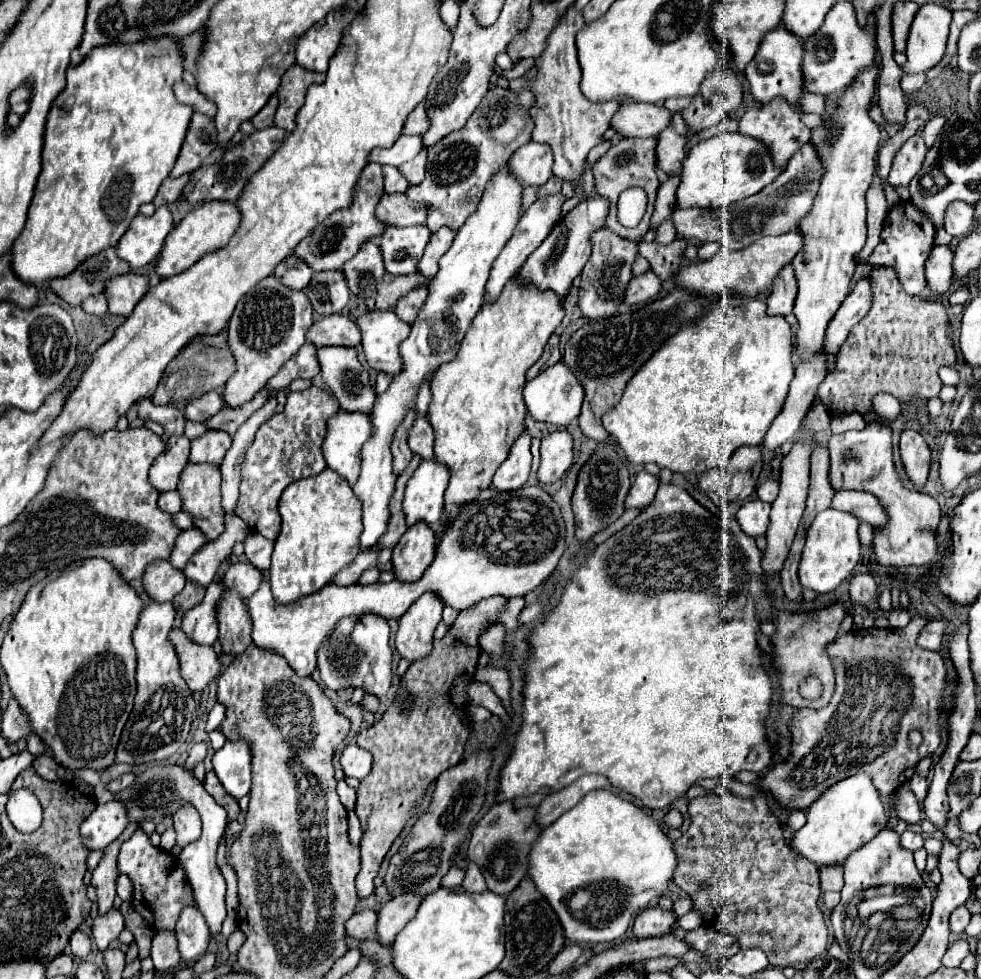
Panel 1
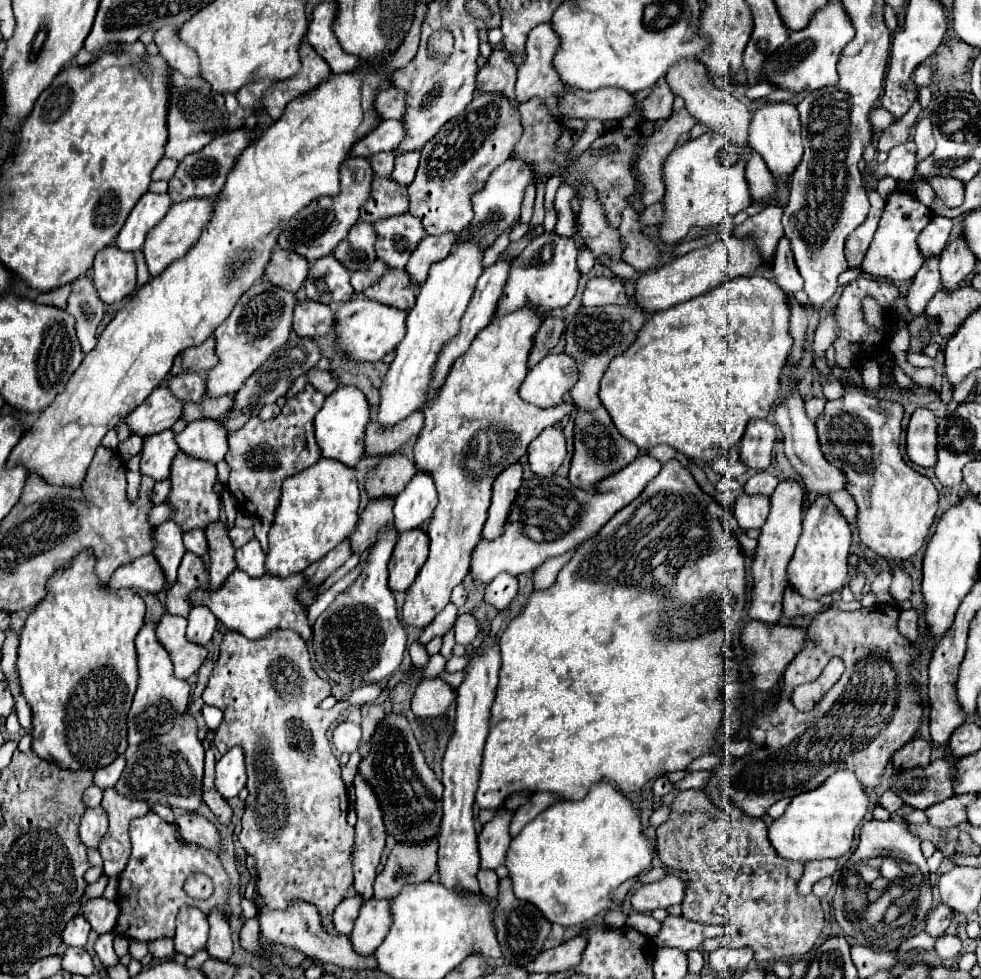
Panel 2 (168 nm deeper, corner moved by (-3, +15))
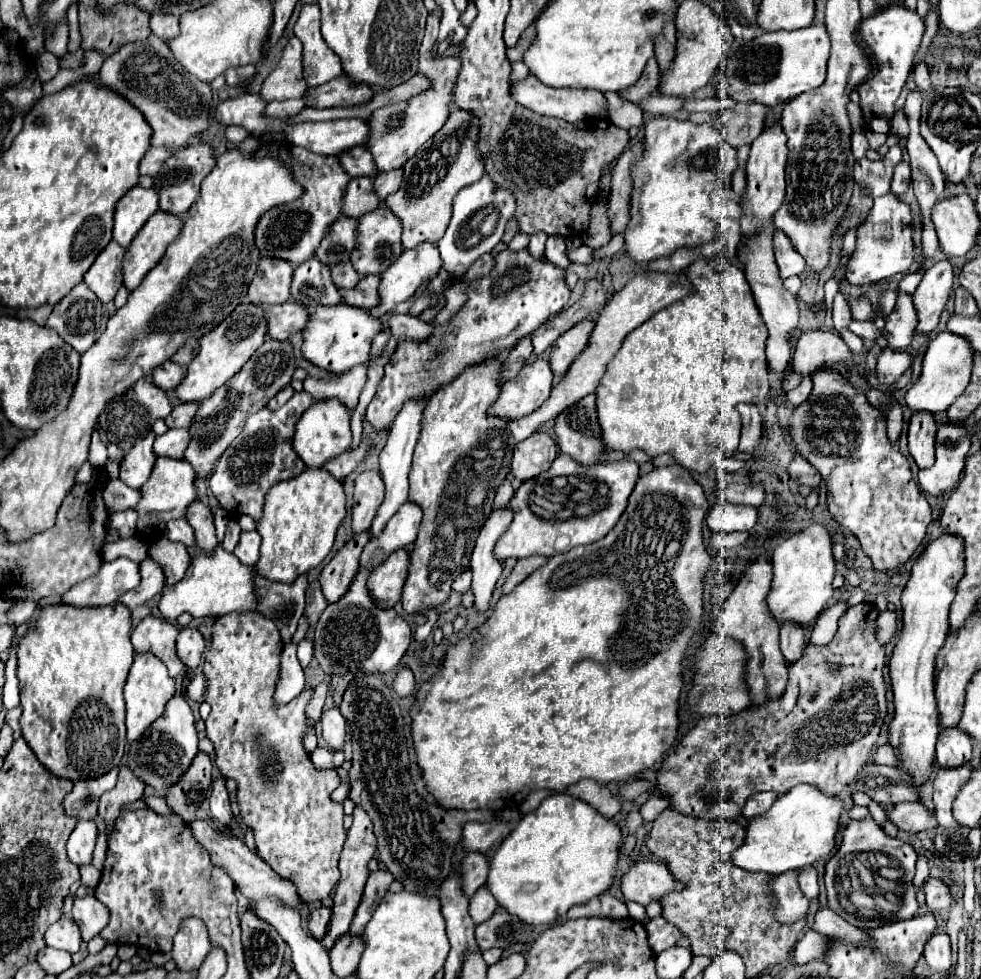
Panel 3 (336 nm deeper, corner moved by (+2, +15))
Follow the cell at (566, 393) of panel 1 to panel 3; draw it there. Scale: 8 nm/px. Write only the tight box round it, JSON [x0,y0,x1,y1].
[490,357,552,419]

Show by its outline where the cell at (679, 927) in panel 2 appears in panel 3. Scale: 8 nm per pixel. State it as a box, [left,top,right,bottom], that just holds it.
[646,917,682,953]

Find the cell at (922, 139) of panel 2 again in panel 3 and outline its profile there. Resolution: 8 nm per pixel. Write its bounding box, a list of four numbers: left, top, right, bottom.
[892,161,910,195]

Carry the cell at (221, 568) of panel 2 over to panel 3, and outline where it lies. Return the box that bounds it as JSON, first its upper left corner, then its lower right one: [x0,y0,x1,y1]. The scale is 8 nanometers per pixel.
[186,501,218,553]

